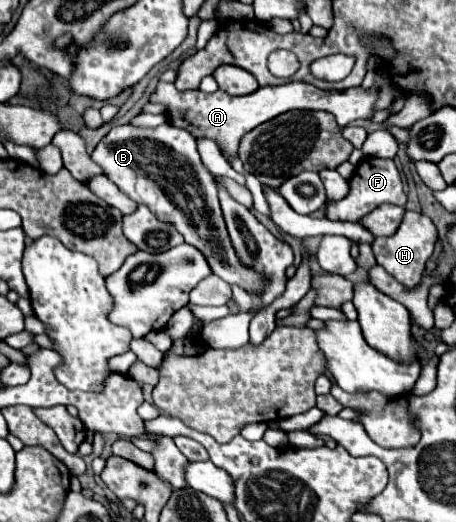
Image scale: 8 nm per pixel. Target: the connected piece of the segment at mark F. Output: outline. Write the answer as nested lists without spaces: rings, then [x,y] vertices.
[[[364,157],[352,179],[350,179],[350,191],[340,201],[326,201],[326,217],[332,221],[360,221],[364,215],[368,215],[374,207],[382,203],[392,205],[406,205],[406,195],[402,191],[402,179],[398,173],[398,167],[392,159],[378,159],[378,157]]]

